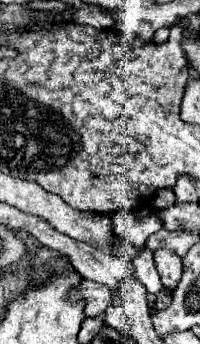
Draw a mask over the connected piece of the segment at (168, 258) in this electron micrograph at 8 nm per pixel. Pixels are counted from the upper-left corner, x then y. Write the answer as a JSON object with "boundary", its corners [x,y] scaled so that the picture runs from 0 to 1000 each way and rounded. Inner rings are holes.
{"boundary":[[[790,727],[770,738],[770,762],[780,762],[780,785],[810,808],[810,826],[840,843],[880,837],[880,826],[900,820],[900,802],[910,802],[910,750],[880,744],[860,727]]]}

